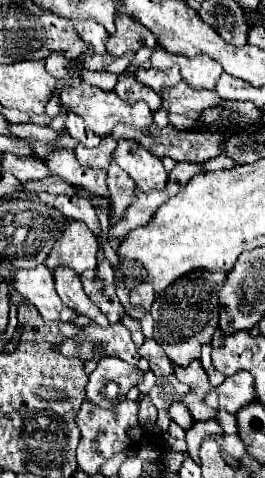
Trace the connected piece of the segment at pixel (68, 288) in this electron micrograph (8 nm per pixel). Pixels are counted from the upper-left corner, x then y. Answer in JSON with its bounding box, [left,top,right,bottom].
[54,267,110,327]

